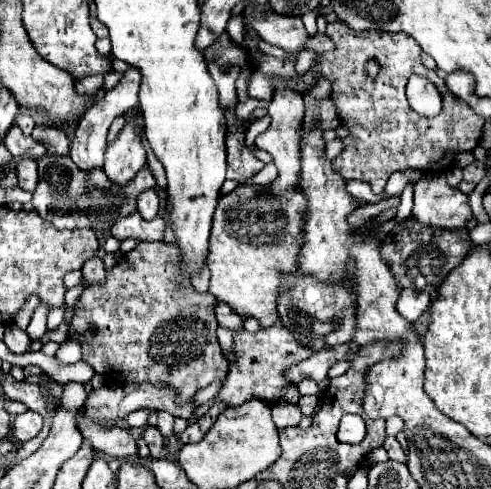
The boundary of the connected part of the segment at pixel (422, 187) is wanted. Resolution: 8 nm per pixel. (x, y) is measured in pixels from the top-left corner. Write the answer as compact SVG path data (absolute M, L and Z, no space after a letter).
M430 173L414 185L412 217L434 229L462 229L472 211L466 193L450 187L442 173Z

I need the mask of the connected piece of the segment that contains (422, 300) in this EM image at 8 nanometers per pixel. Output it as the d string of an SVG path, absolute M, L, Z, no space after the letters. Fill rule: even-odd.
M402 289L398 299L398 311L408 321L418 321L418 317L428 309L428 305L430 305L430 295L418 293L414 289Z

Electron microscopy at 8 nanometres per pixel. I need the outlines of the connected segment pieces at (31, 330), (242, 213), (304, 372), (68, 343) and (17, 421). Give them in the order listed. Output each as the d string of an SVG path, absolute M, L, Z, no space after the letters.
M40 303L38 309L34 311L34 317L26 329L26 333L30 335L30 339L42 339L46 335L46 317L48 317L48 311L50 307L46 303Z
M276 89L268 107L268 115L272 117L270 127L256 137L256 147L268 151L278 167L278 177L270 187L260 185L238 185L232 193L224 195L218 201L214 211L212 231L210 231L210 255L208 255L208 269L210 269L210 285L208 293L212 293L218 301L228 303L238 315L256 317L262 327L270 327L278 321L276 313L276 297L280 293L280 273L296 273L296 257L302 247L302 221L306 199L298 193L296 183L300 179L300 147L298 147L298 129L304 117L304 99L294 89Z
M342 345L338 349L324 349L322 353L314 353L306 361L302 361L298 365L292 365L286 371L286 379L294 385L298 385L302 379L324 381L330 363L338 361L338 359L346 359L346 355L348 355L348 345Z
M66 337L66 341L60 345L60 349L56 351L56 355L54 355L60 363L64 363L64 365L70 365L70 363L76 363L76 361L80 361L80 343L76 341L76 339L70 339L70 337Z
M26 411L12 421L12 437L14 441L28 441L36 437L42 429L42 417L34 411Z

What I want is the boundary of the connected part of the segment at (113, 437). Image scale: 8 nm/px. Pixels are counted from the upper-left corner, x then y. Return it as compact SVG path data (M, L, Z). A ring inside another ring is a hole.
M80 415L78 417L78 427L80 427L80 433L92 443L92 447L96 451L104 451L106 455L116 457L116 459L138 453L134 437L118 425L90 423L88 419L84 419L84 415Z

